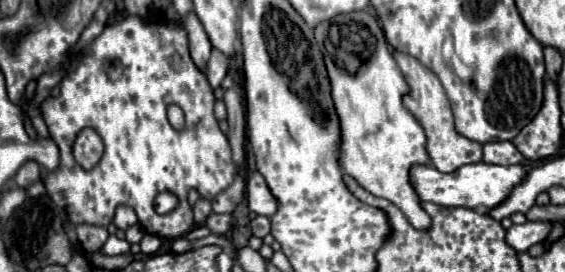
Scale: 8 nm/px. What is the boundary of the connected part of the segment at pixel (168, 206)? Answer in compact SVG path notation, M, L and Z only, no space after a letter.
M161 192L161 194L155 198L155 210L157 210L159 214L169 214L169 212L173 212L173 210L177 208L177 204L179 204L179 200L177 200L177 196L173 196L173 192Z

